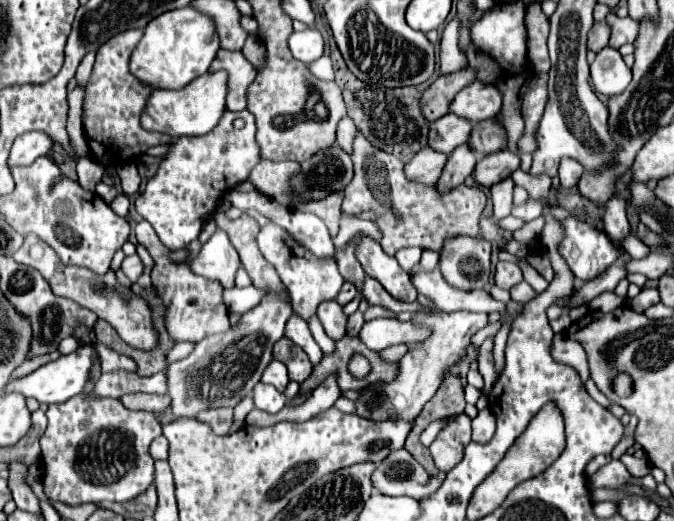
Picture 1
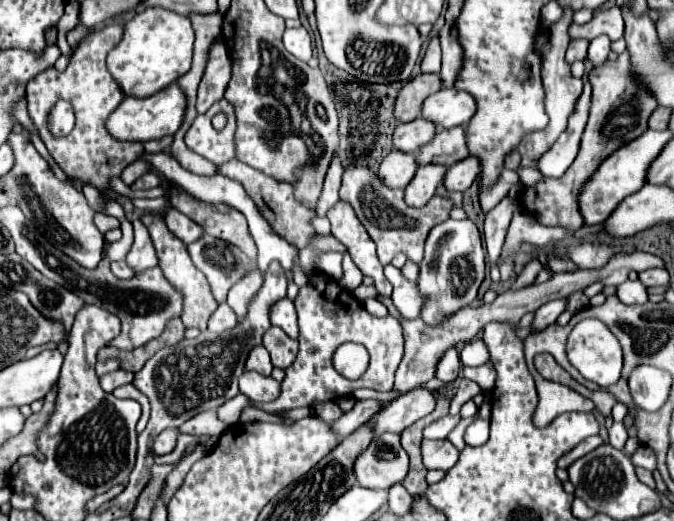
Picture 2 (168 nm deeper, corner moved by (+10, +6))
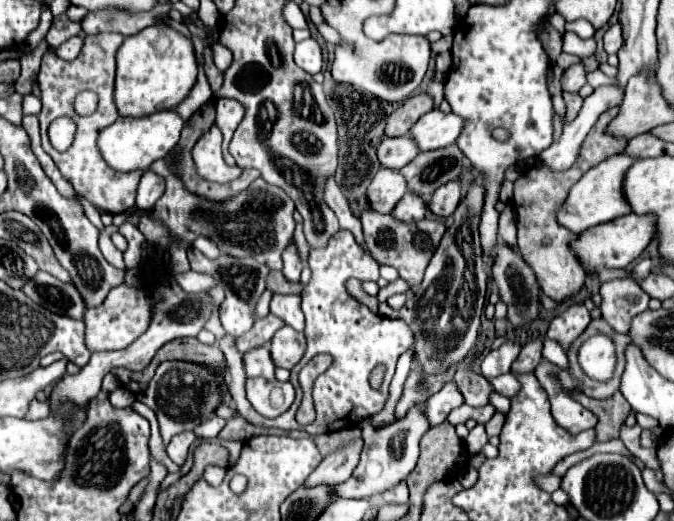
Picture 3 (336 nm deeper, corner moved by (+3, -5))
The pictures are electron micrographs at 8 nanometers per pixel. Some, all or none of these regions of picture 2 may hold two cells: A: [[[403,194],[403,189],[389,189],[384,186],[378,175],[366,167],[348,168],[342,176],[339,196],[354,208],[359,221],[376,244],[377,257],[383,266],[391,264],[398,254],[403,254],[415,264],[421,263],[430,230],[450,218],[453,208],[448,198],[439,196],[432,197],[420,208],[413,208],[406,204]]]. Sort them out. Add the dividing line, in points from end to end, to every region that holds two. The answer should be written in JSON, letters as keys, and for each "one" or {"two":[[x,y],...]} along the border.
{"A":"one"}

